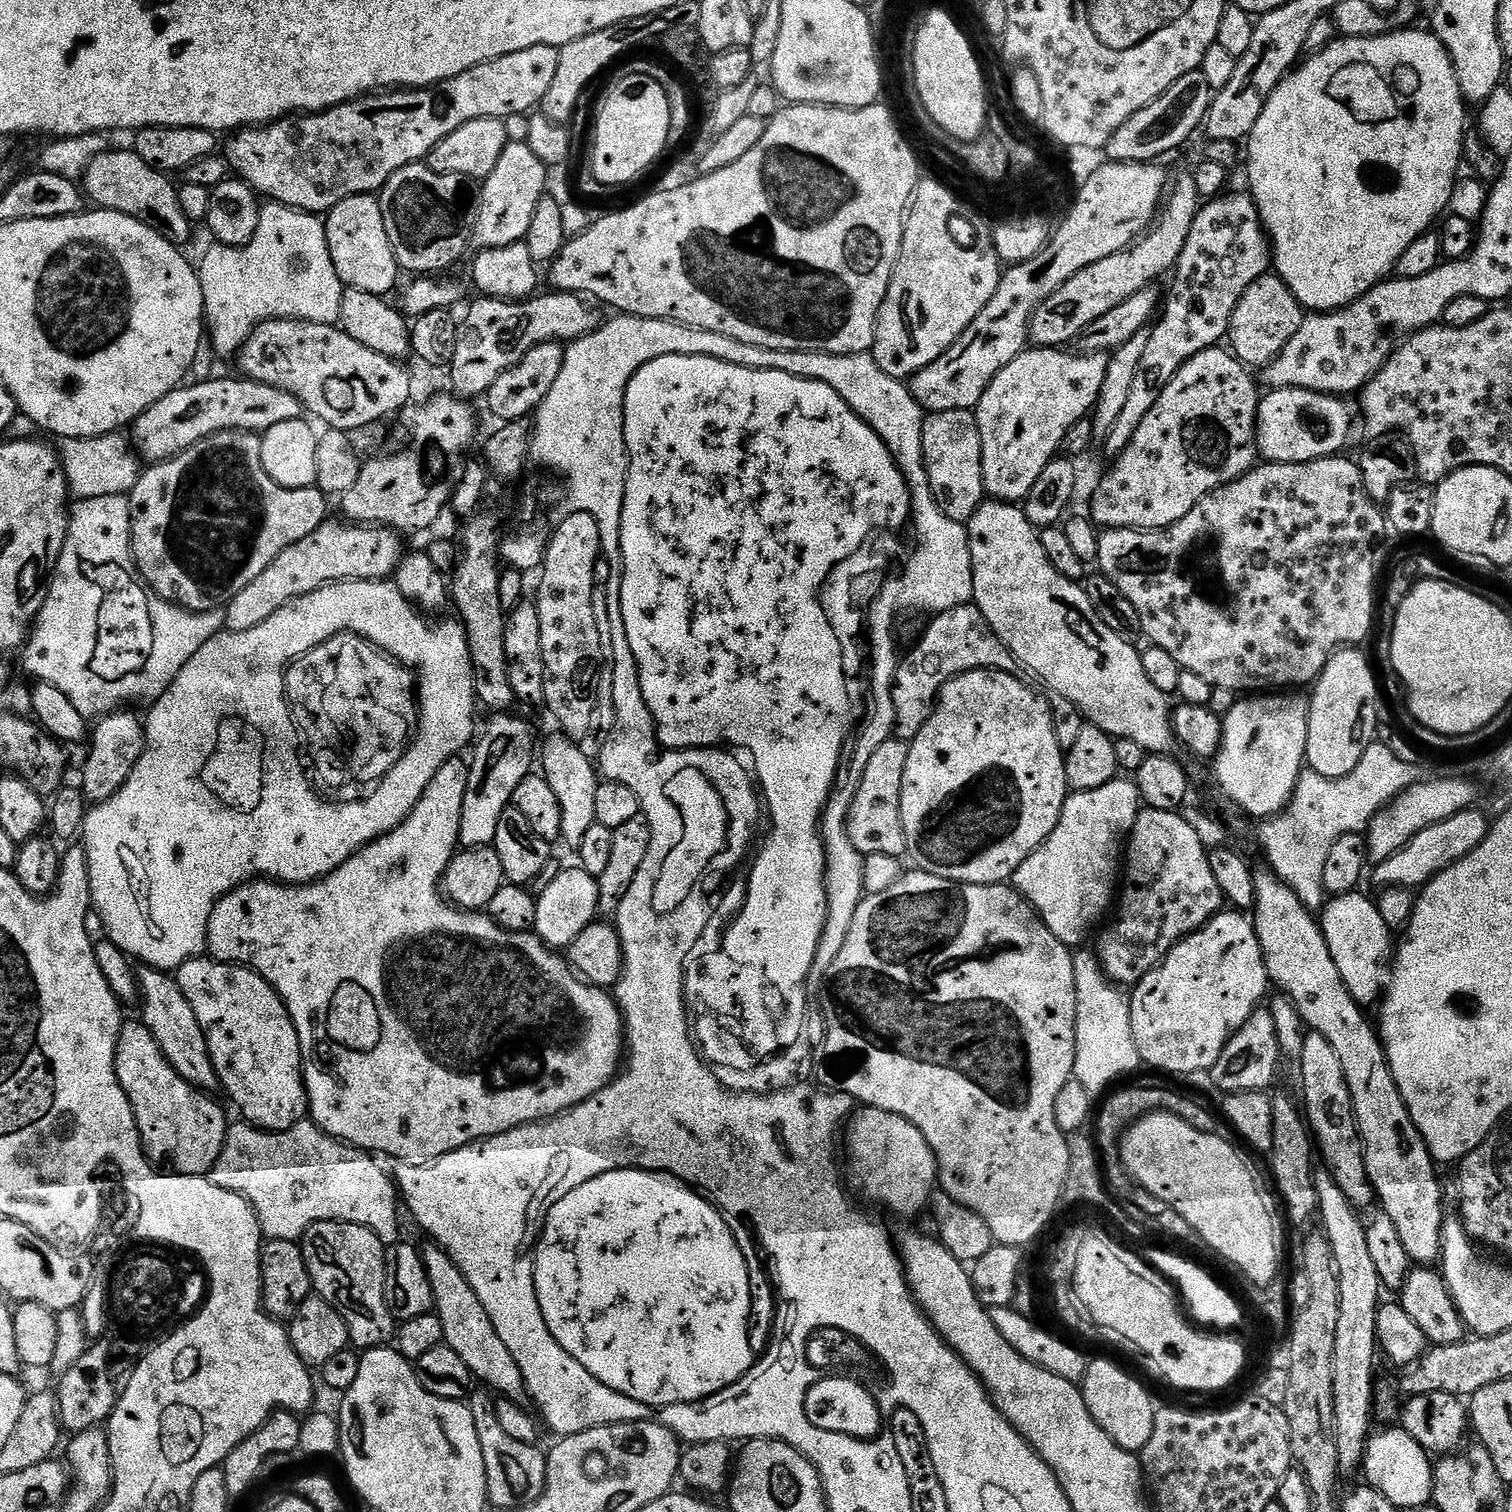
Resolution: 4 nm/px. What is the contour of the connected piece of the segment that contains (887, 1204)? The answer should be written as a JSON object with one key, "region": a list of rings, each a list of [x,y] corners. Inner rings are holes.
{"region":[[[867,1106],[861,1107],[859,1110],[861,1112],[849,1122],[848,1126],[846,1124],[846,1132],[848,1128],[848,1168],[846,1164],[846,1176],[850,1184],[850,1179],[852,1179],[853,1186],[856,1187],[870,1203],[881,1204],[886,1211],[893,1212],[896,1216],[916,1216],[923,1208],[925,1211],[925,1209],[929,1207],[933,1191],[938,1184],[938,1169],[936,1167],[936,1159],[930,1150],[930,1146],[926,1142],[926,1138],[922,1138],[922,1130],[918,1130],[918,1126],[906,1122],[906,1118],[902,1118],[898,1114],[890,1114],[886,1110],[878,1110],[877,1108],[870,1108]]]}

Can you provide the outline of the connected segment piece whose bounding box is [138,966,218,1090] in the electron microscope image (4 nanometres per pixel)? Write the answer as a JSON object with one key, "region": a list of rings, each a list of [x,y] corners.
{"region":[[[141,967],[138,972],[138,996],[141,1001],[144,999],[142,1023],[147,1026],[150,1034],[154,1034],[156,1047],[162,1050],[172,1071],[197,1090],[215,1089],[218,1081],[210,1050],[206,1046],[206,1034],[202,1034],[198,1018],[194,1018],[194,1009],[190,1007],[190,1002],[186,1002],[186,994],[182,994],[175,979],[158,968]]]}

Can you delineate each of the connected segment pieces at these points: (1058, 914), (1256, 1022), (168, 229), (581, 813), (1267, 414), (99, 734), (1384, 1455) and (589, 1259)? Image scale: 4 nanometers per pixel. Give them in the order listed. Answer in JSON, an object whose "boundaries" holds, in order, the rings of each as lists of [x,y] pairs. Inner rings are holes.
{"boundaries":[[[[1128,778],[1111,780],[1106,786],[1098,786],[1098,790],[1072,792],[1064,801],[1058,826],[1018,866],[1016,891],[1036,909],[1058,942],[1069,946],[1082,943],[1088,931],[1109,915],[1118,892],[1122,853],[1141,810],[1140,792]]],[[[1271,1007],[1257,1008],[1244,1025],[1226,1042],[1222,1054],[1218,1054],[1218,1062],[1210,1069],[1212,1084],[1220,1094],[1234,1092],[1268,1092],[1276,1080],[1276,1071],[1282,1068],[1278,1034],[1274,1034],[1274,1018]]],[[[109,150],[98,154],[90,162],[82,177],[82,192],[91,203],[92,200],[96,203],[93,205],[97,209],[126,214],[150,226],[158,234],[165,236],[170,243],[184,246],[192,236],[194,224],[186,218],[186,214],[182,214],[182,202],[177,185],[172,185],[168,180],[171,179],[165,173],[154,170],[154,166],[146,166],[146,162],[138,158],[135,150]]],[[[554,730],[540,746],[540,763],[542,774],[550,782],[551,789],[558,797],[562,808],[561,839],[572,848],[578,848],[582,838],[589,832],[590,826],[596,823],[595,795],[600,776],[595,763],[590,762],[577,741],[569,739],[564,732]]],[[[1274,388],[1274,389],[1265,391],[1263,395],[1261,395],[1260,409],[1258,410],[1258,414],[1256,415],[1256,450],[1257,450],[1257,453],[1259,453],[1259,455],[1263,457],[1263,459],[1267,461],[1267,463],[1269,464],[1301,464],[1302,462],[1314,462],[1315,460],[1321,460],[1322,458],[1326,458],[1327,456],[1341,455],[1341,453],[1345,451],[1344,447],[1346,447],[1347,444],[1350,443],[1352,440],[1352,412],[1354,416],[1354,408],[1353,408],[1353,405],[1351,408],[1351,406],[1347,404],[1348,402],[1349,401],[1347,399],[1344,399],[1338,396],[1328,396],[1324,392],[1315,392],[1314,390],[1298,390],[1297,388]]],[[[119,710],[103,717],[90,732],[90,745],[88,761],[84,764],[84,784],[82,791],[89,801],[99,802],[108,800],[130,778],[136,763],[144,753],[146,728],[132,712]]],[[[1395,1427],[1388,1428],[1385,1432],[1377,1431],[1375,1434],[1369,1436],[1368,1445],[1364,1451],[1362,1476],[1368,1479],[1365,1481],[1371,1487],[1377,1488],[1383,1496],[1390,1498],[1390,1502],[1394,1502],[1394,1506],[1398,1506],[1402,1510],[1420,1508],[1423,1504],[1426,1504],[1426,1506],[1431,1505],[1432,1487],[1434,1486],[1434,1476],[1432,1474],[1434,1467],[1433,1457],[1422,1445],[1414,1442],[1414,1438],[1410,1438],[1410,1434],[1406,1434],[1403,1427]]],[[[629,1168],[626,1172],[612,1172],[612,1176],[600,1176],[600,1180],[592,1180],[592,1184],[582,1182],[582,1186],[574,1186],[574,1190],[570,1190],[566,1198],[554,1202],[548,1212],[540,1238],[536,1241],[532,1269],[540,1313],[542,1318],[546,1318],[546,1326],[550,1326],[550,1334],[554,1334],[558,1346],[582,1362],[582,1366],[602,1382],[602,1386],[610,1386],[610,1390],[618,1390],[618,1394],[636,1396],[636,1400],[648,1400],[648,1404],[672,1404],[672,1400],[693,1404],[696,1396],[724,1388],[728,1380],[736,1380],[736,1376],[748,1368],[748,1340],[744,1340],[748,1276],[744,1276],[744,1260],[740,1260],[740,1252],[736,1252],[736,1244],[732,1244],[728,1228],[720,1224],[720,1216],[716,1216],[708,1204],[700,1204],[687,1184],[675,1184],[667,1172],[661,1176],[644,1176]]]]}

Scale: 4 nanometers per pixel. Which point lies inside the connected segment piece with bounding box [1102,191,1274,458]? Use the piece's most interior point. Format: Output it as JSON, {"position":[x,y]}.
{"position":[1227,249]}

